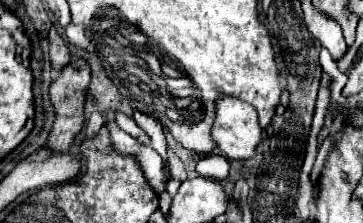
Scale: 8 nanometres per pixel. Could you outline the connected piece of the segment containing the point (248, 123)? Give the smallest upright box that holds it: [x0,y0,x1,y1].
[212,96,262,160]

